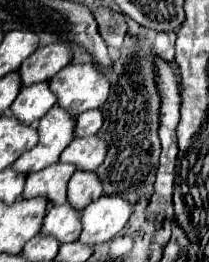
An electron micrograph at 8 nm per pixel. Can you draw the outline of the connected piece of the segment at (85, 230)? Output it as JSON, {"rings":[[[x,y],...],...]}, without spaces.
{"rings":[[[100,196],[80,212],[82,232],[78,242],[96,246],[110,242],[128,222],[130,204],[120,196]]]}

